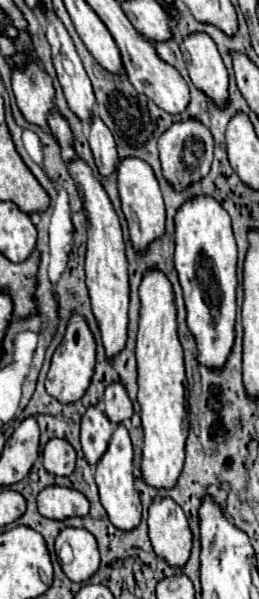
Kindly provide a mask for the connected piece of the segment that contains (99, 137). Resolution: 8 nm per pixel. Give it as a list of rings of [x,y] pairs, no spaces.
[[[93,115],[89,121],[89,145],[95,155],[95,163],[97,163],[99,173],[101,175],[113,173],[115,165],[119,163],[115,139],[113,139],[109,127],[97,115]]]

